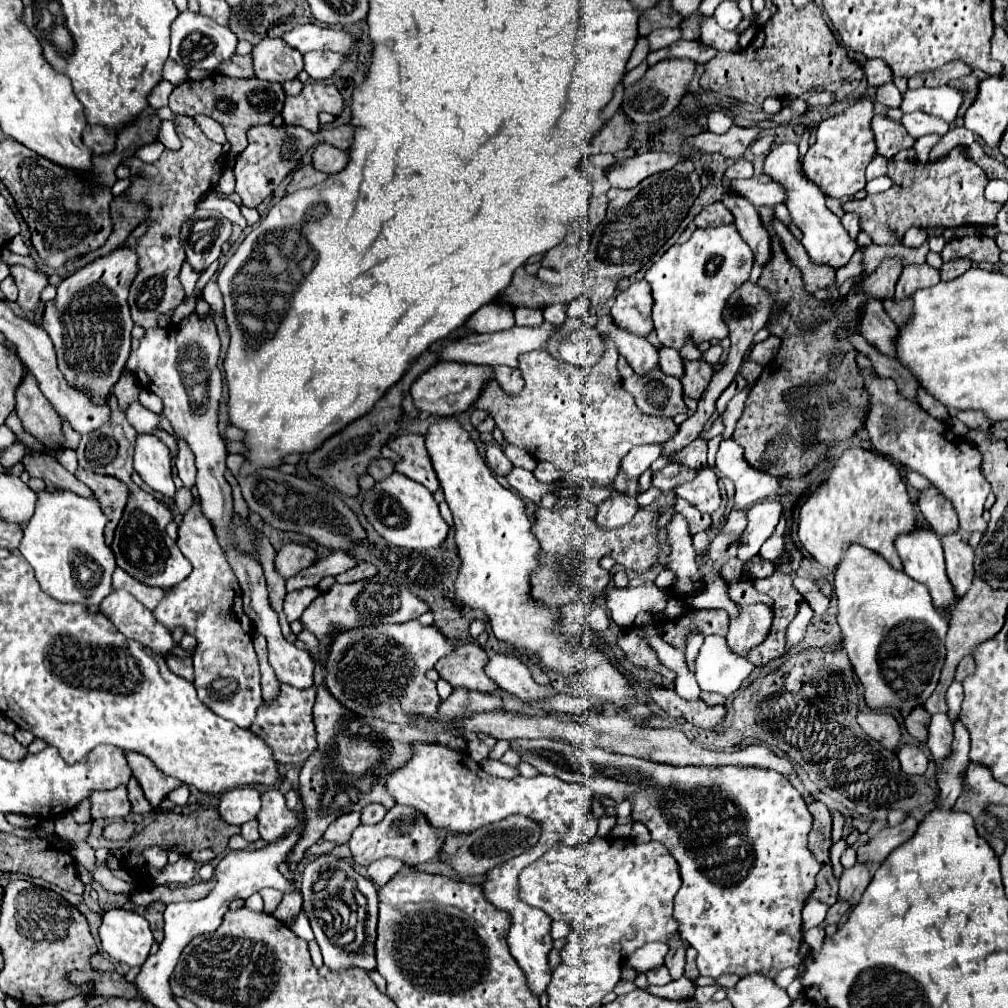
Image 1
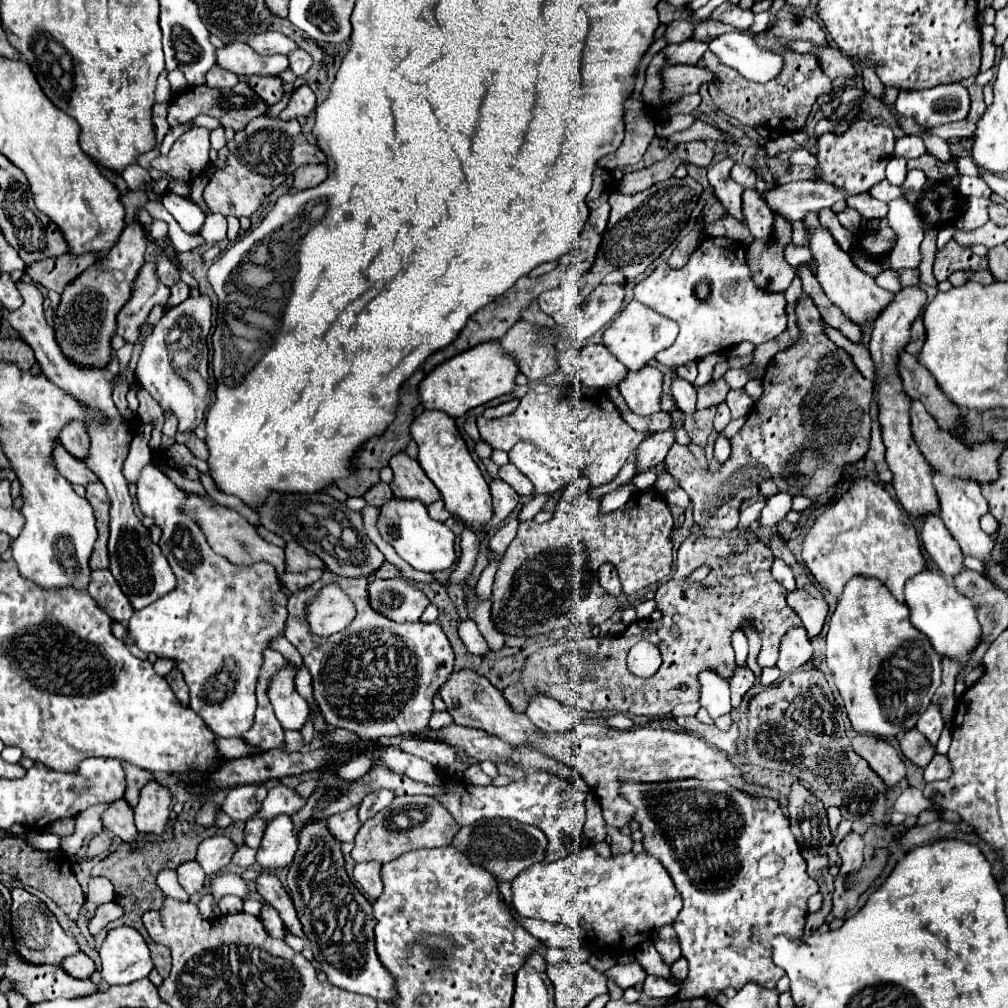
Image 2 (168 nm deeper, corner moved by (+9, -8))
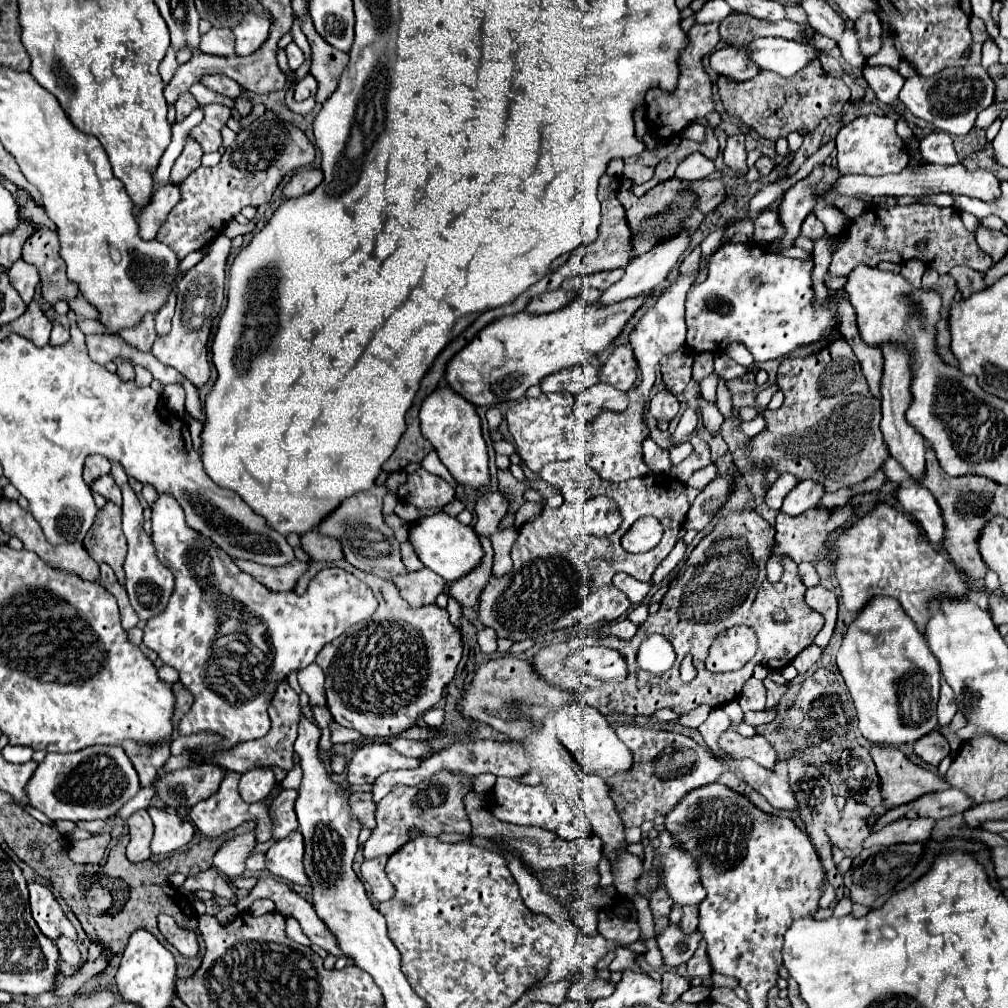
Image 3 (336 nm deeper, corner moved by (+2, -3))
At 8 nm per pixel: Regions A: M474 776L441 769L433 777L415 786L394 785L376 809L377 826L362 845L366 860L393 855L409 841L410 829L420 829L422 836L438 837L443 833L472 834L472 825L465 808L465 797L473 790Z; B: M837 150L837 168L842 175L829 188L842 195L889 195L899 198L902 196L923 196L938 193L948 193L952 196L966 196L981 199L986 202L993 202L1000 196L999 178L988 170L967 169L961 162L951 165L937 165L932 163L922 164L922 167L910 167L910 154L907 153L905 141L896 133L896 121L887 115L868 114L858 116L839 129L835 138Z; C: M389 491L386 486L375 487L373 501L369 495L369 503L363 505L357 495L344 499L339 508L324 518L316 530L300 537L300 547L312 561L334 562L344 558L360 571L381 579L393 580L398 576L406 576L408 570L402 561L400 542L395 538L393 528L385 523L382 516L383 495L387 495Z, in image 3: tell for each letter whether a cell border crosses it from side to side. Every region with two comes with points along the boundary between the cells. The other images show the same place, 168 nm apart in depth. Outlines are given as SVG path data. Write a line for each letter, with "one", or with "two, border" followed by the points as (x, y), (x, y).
A: one
B: two, border (907, 166), (898, 172), (882, 175), (855, 173), (842, 175)
C: two, border (316, 530), (329, 536), (335, 536), (341, 542), (344, 557)

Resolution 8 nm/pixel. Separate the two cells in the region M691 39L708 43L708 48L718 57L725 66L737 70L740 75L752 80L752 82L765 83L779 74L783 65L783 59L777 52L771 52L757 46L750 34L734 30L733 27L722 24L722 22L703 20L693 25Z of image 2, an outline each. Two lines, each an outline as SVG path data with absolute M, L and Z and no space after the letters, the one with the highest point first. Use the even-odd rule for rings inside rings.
M708 19L693 25L693 34L691 39L708 43L712 38L732 31L734 31L733 27L724 25L722 22Z
M734 30L712 38L708 48L725 66L752 82L765 83L779 74L783 59L777 52L757 46L750 34Z

